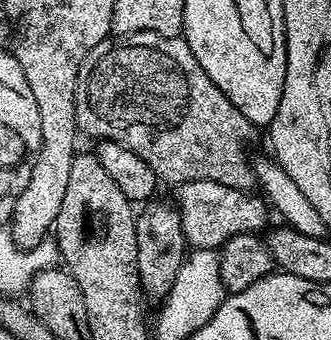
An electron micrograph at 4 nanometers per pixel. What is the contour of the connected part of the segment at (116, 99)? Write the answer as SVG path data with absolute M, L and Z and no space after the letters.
M135 32L123 38L103 40L98 46L89 50L78 70L76 123L81 133L89 132L90 135L96 136L95 138L100 140L113 140L129 148L131 152L136 152L138 158L142 158L142 162L146 162L146 166L150 166L150 170L154 170L157 181L164 183L165 180L168 184L179 186L191 180L209 180L210 182L218 182L222 186L241 190L251 189L251 184L254 184L253 165L250 160L248 164L247 158L244 157L244 147L247 146L248 139L254 132L254 126L232 105L230 98L226 98L226 94L222 94L222 90L218 90L218 86L214 86L214 82L208 77L206 70L202 70L198 58L194 58L188 41L180 36L161 36L158 32Z

